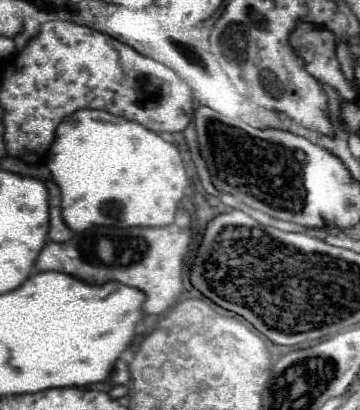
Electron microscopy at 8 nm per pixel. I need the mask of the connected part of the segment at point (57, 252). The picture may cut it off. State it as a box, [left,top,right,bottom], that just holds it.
[36,210,190,314]

